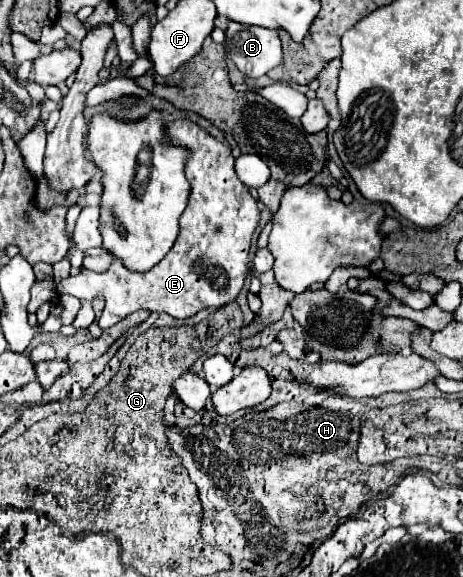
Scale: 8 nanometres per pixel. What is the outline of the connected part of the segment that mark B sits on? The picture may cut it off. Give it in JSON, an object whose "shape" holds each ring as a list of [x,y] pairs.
{"shape":[[[228,23],[226,29],[226,51],[234,65],[250,79],[266,75],[270,69],[278,67],[282,57],[282,43],[278,31],[252,27],[242,23]]]}

